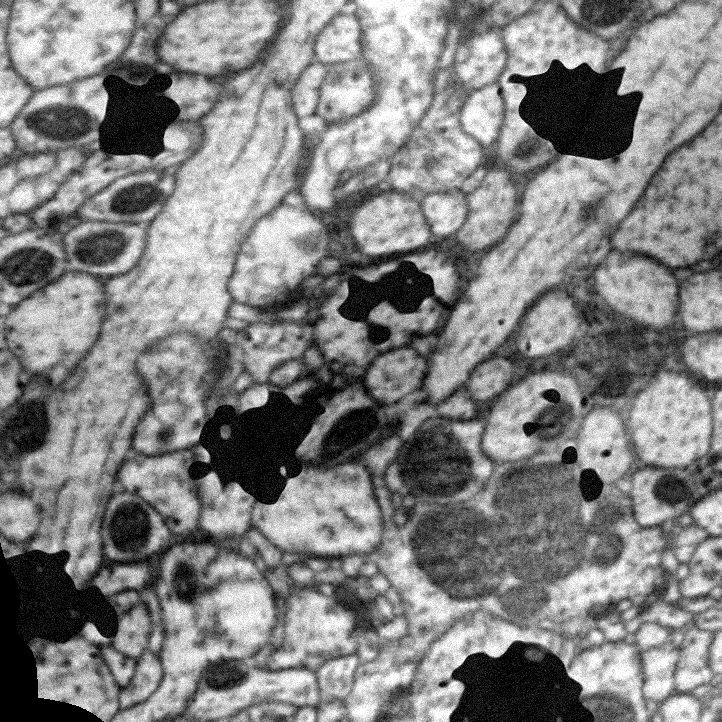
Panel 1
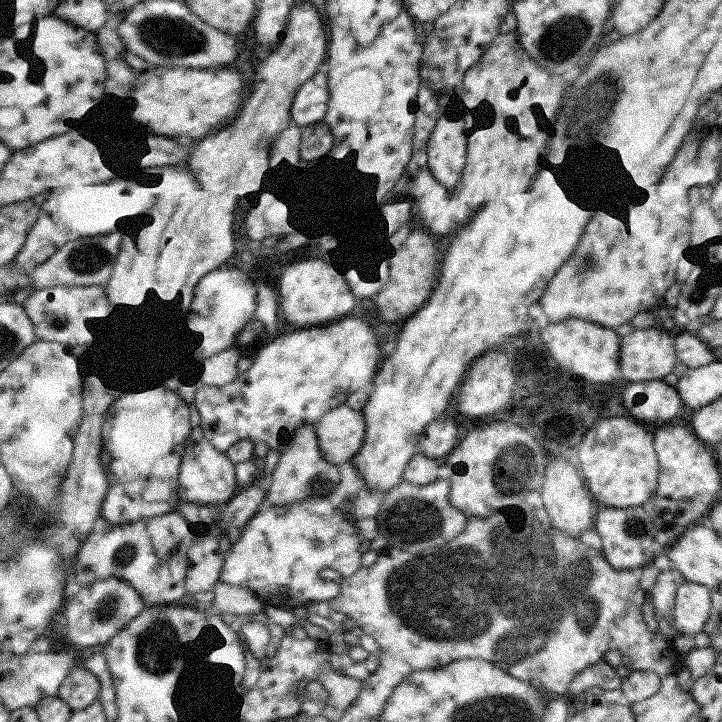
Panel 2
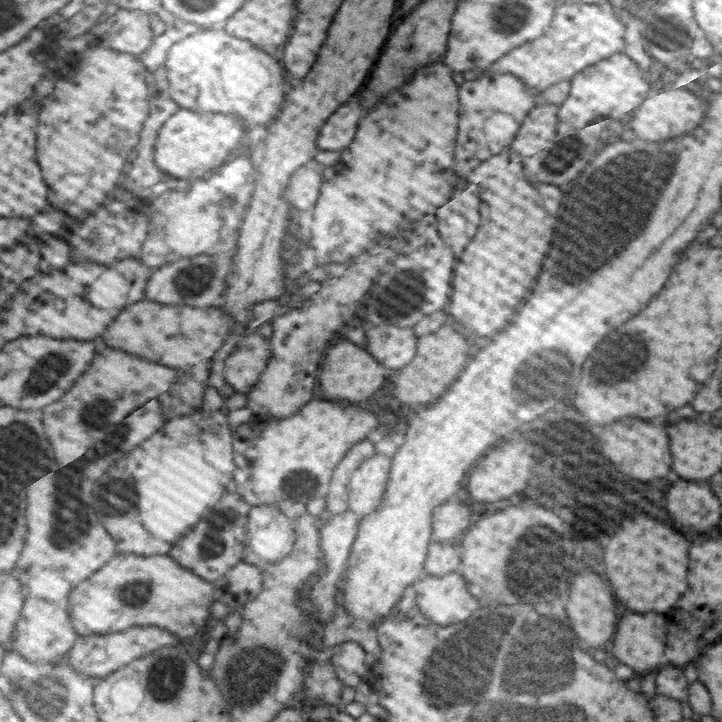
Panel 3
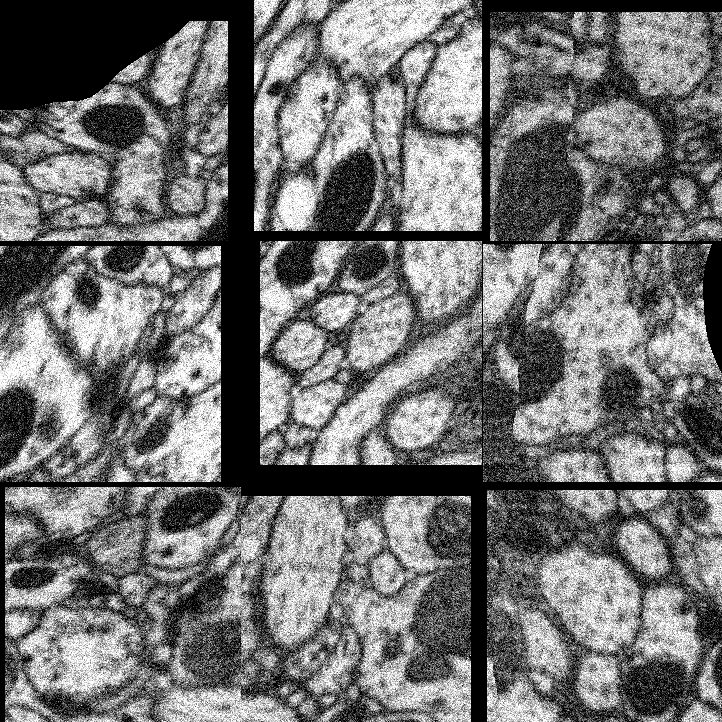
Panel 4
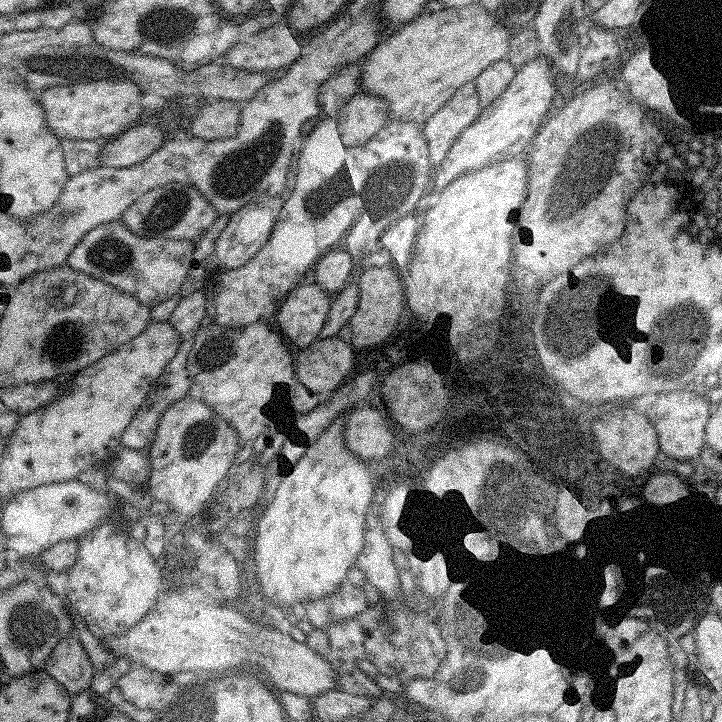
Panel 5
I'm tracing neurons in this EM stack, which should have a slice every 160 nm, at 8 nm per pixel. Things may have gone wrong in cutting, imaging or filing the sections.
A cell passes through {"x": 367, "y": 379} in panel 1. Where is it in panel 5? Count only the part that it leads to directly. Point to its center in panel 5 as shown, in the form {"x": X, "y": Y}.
{"x": 321, "y": 365}

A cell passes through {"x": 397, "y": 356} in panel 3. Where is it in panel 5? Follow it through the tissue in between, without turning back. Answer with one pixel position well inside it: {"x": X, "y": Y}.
{"x": 331, "y": 272}

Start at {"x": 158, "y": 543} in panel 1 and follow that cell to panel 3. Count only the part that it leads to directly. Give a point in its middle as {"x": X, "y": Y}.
{"x": 96, "y": 656}

